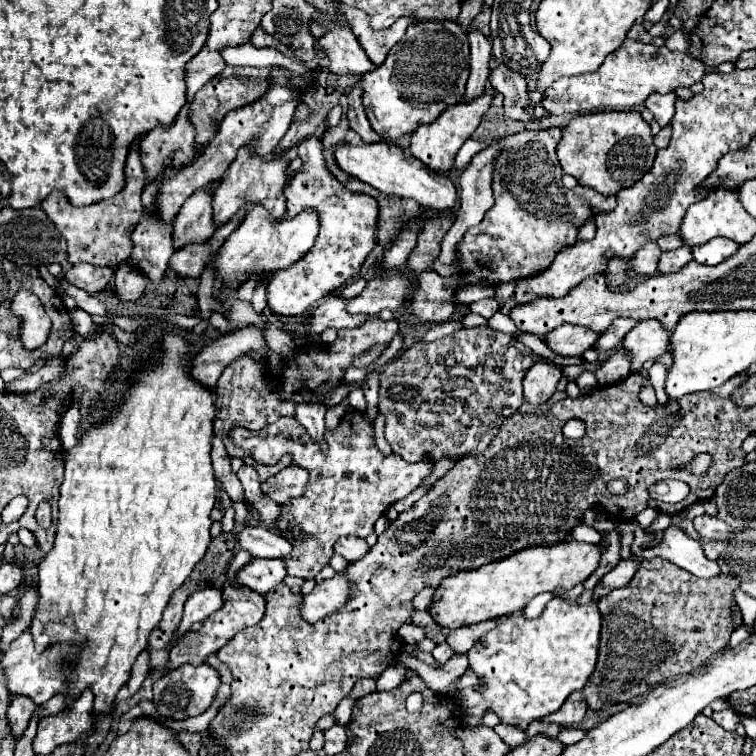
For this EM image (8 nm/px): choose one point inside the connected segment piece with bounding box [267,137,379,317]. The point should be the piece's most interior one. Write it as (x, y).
(348, 220)

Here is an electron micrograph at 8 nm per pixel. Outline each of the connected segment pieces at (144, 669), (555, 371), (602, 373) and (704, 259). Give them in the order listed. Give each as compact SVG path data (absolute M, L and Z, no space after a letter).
M145 649L137 657L132 670L131 677L128 681L128 688L131 696L133 696L141 687L143 681L149 673L149 654Z
M535 363L523 379L523 397L531 407L537 407L545 403L557 387L557 381L563 377L561 369L557 365L549 363Z
M623 349L619 353L611 355L609 359L605 359L601 363L601 367L595 371L595 379L603 387L613 385L619 379L625 379L627 375L629 375L629 359L627 359L627 353Z
M715 237L701 247L691 247L693 259L703 265L719 265L721 261L731 257L737 249L739 249L739 245L731 239L725 239L725 237Z

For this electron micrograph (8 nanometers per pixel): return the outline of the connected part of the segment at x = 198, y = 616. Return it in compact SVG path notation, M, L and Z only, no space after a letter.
M201 589L197 593L193 593L187 603L185 603L185 613L183 613L183 619L181 619L181 627L177 631L177 637L183 637L191 623L195 621L203 621L207 619L211 613L219 611L219 607L223 605L223 591L221 589Z

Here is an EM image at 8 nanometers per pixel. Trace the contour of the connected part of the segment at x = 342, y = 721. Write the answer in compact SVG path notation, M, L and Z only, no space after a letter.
M345 697L345 699L343 699L339 705L337 705L337 709L331 713L331 715L335 717L335 723L337 723L337 725L347 725L347 723L349 723L349 717L351 717L353 703L355 703L355 699L351 699L351 697Z

